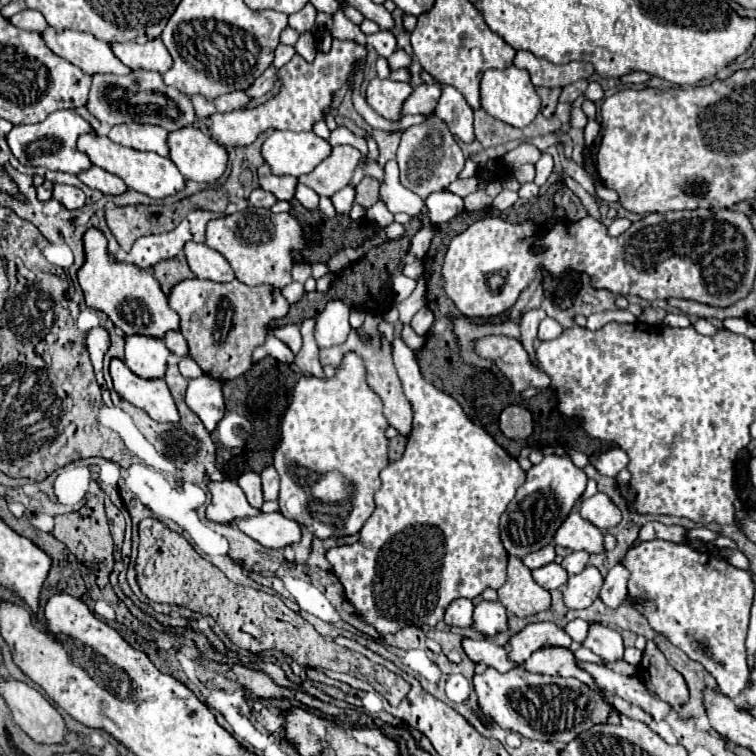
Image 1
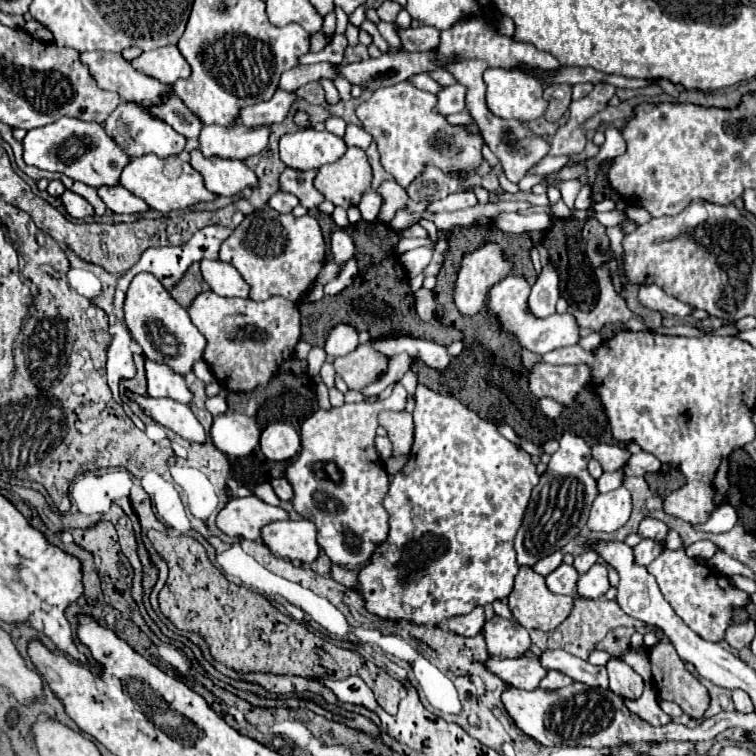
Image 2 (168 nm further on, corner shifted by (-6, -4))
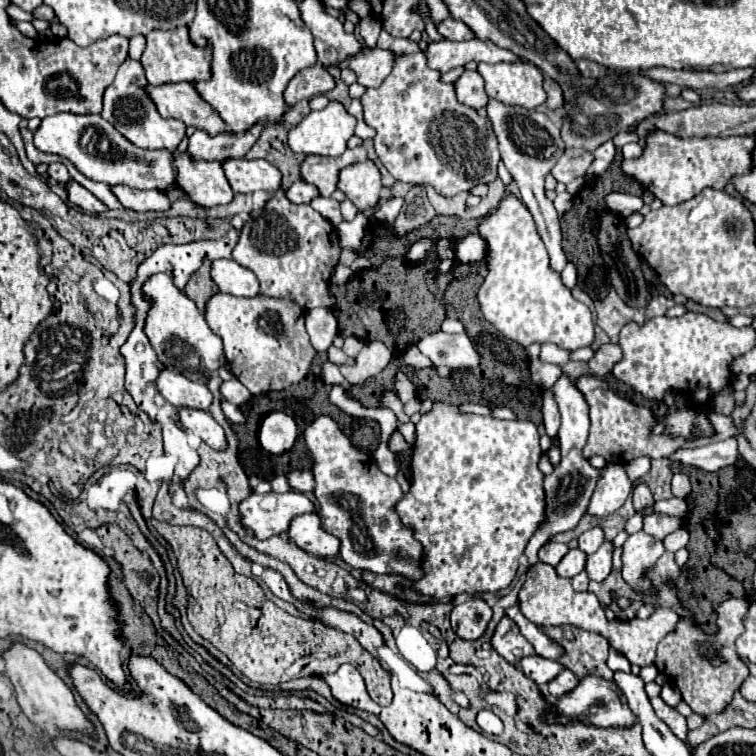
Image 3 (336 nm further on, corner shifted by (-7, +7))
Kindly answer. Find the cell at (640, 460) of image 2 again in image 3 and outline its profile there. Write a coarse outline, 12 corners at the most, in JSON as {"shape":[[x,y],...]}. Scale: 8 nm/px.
{"shape":[[736,438],[678,450],[672,460],[718,472],[736,464]]}

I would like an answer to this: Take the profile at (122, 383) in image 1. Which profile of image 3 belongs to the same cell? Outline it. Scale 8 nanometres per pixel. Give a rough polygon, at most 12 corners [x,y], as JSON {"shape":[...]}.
{"shape":[[180,408],[186,430],[226,450],[224,428],[208,412]]}

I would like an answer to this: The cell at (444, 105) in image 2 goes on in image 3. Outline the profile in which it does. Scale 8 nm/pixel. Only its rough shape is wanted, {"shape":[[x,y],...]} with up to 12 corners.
{"shape":[[466,70],[456,82],[458,102],[472,108],[488,104],[484,80]]}

